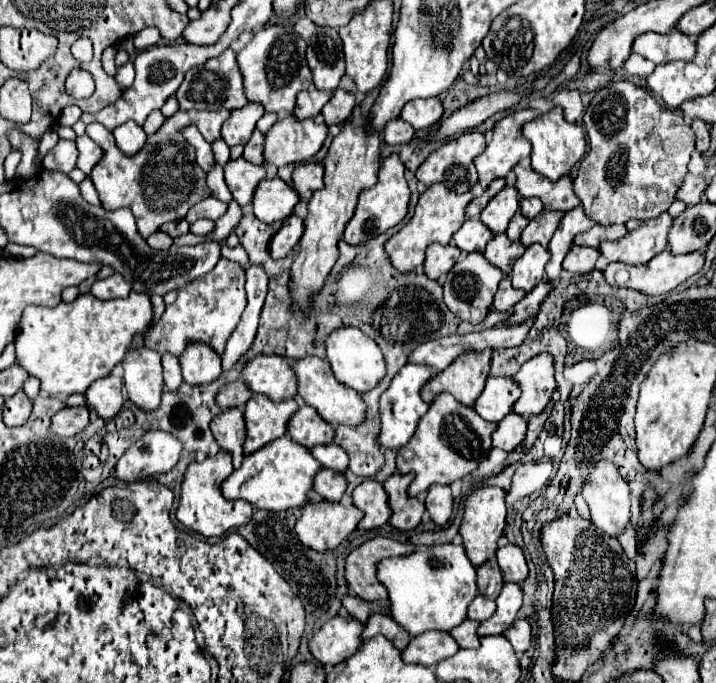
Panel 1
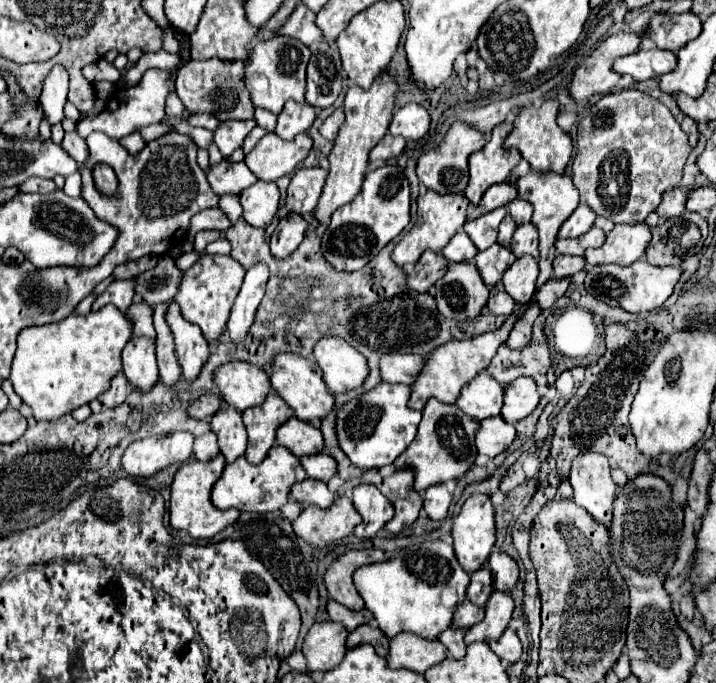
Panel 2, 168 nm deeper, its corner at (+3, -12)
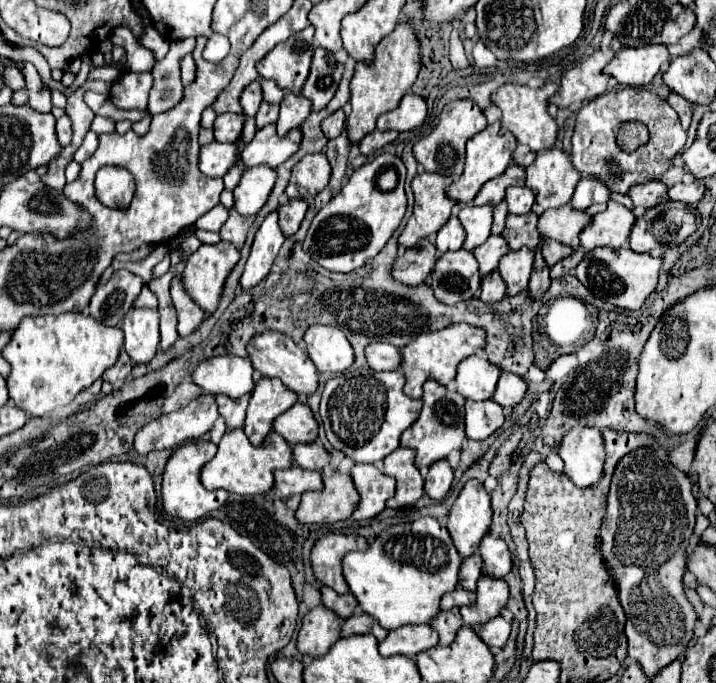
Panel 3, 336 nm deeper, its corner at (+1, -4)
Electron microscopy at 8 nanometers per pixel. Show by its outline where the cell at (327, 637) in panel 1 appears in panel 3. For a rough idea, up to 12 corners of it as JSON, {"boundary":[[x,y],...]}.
{"boundary":[[324,606],[310,610],[298,650],[324,656],[340,638],[344,620]]}

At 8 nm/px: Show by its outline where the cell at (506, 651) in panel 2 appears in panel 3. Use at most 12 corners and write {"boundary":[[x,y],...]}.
{"boundary":[[502,616],[474,628],[494,650],[508,642],[512,624]]}

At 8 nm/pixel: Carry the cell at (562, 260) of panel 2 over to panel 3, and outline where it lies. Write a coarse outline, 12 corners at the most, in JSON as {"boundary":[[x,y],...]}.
{"boundary":[[542,240],[548,266],[570,256],[574,250],[556,240]]}

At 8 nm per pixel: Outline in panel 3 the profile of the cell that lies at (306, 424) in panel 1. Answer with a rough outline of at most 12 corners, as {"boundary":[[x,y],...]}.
{"boundary":[[296,402],[274,420],[290,446],[318,438],[308,404]]}

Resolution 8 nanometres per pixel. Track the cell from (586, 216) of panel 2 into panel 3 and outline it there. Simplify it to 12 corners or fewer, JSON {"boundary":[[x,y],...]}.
{"boundary":[[582,178],[570,206],[586,212],[608,202],[608,188],[598,180]]}

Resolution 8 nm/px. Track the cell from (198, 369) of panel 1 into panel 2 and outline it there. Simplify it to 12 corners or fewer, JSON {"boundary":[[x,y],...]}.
{"boundary":[[175,301],[166,320],[174,332],[182,376],[192,382],[210,356],[200,328],[180,316]]}

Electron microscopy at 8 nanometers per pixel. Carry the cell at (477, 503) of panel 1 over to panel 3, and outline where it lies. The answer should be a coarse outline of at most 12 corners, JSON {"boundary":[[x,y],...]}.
{"boundary":[[468,480],[448,514],[462,558],[472,556],[492,520],[490,494]]}

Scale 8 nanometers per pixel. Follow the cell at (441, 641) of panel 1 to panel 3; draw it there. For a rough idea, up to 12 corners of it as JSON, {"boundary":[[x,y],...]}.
{"boundary":[[432,626],[390,630],[380,644],[384,658],[416,654],[438,644]]}

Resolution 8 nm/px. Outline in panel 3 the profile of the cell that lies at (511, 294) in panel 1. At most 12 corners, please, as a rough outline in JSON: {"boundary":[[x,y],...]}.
{"boundary":[[500,272],[482,276],[480,300],[500,302],[506,296],[506,284]]}

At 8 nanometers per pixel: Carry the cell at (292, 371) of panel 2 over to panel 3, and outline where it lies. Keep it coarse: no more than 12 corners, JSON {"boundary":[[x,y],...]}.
{"boundary":[[262,332],[250,342],[254,368],[312,396],[318,370],[290,336]]}

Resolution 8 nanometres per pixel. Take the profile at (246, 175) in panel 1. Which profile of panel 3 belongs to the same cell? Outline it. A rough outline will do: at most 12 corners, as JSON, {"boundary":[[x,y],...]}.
{"boundary":[[236,144],[200,148],[200,170],[222,178],[240,162]]}

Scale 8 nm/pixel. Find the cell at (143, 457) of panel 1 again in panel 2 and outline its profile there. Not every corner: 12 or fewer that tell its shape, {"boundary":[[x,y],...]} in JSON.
{"boundary":[[190,432],[132,442],[122,466],[148,478],[192,454]]}

